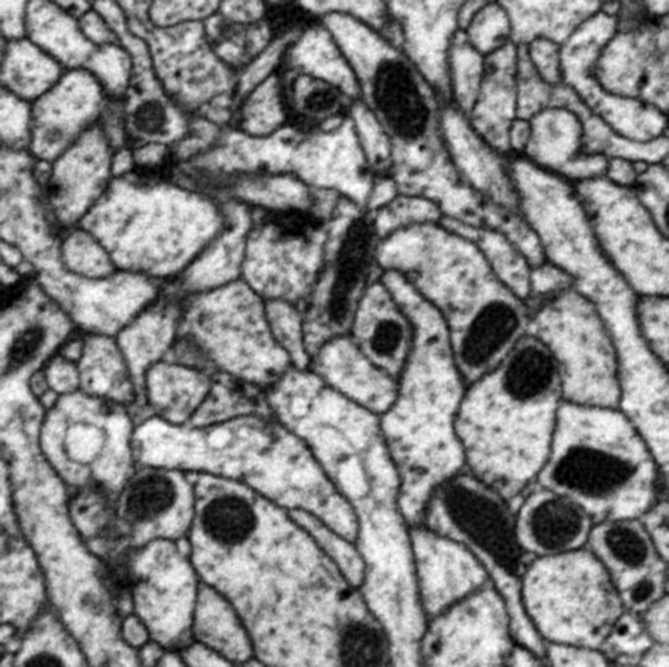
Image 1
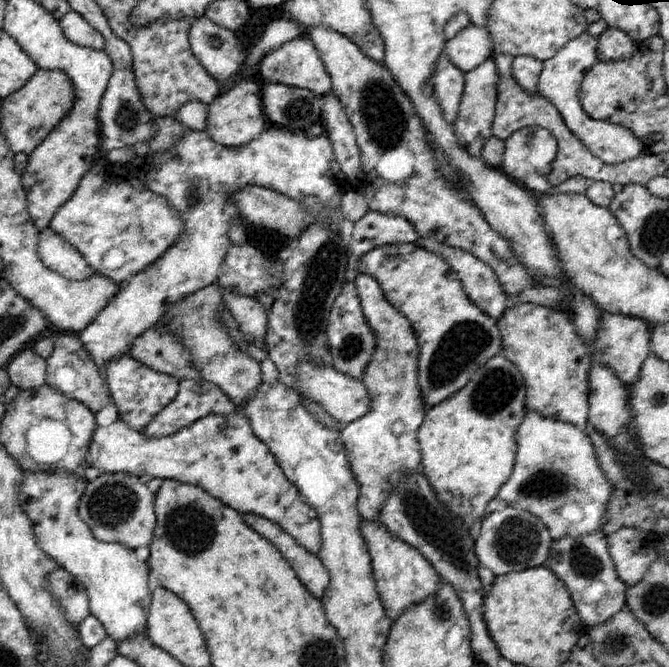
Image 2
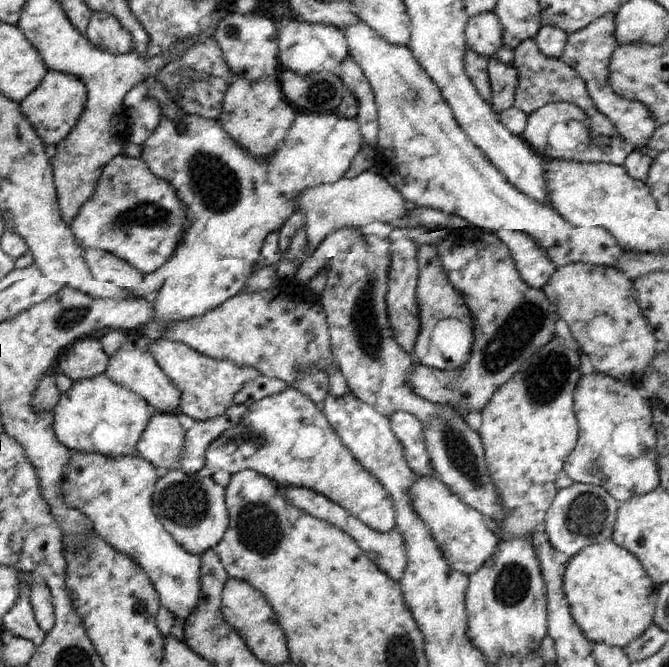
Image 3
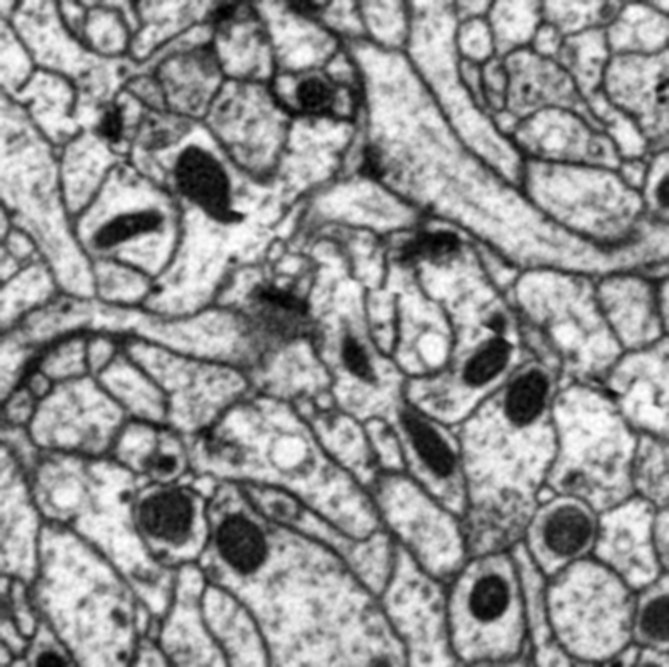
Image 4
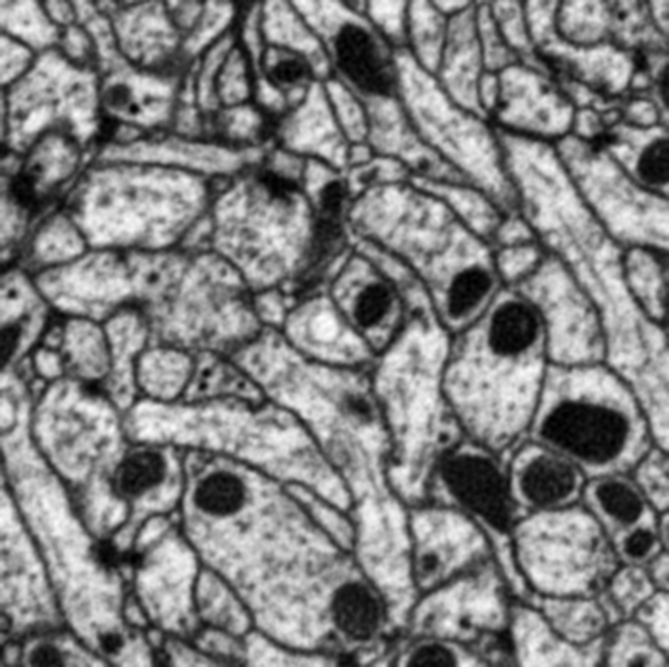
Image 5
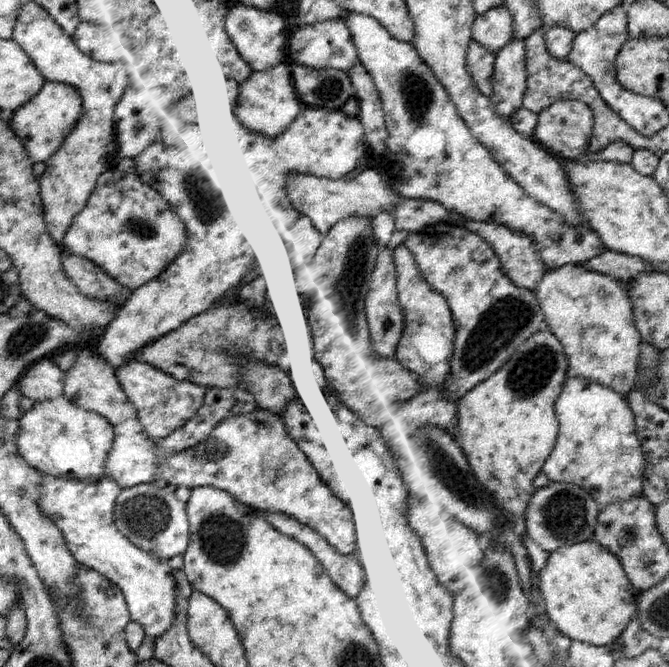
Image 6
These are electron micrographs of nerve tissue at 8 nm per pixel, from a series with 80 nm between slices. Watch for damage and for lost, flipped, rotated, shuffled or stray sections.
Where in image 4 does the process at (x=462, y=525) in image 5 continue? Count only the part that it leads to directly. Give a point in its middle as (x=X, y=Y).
(x=434, y=538)

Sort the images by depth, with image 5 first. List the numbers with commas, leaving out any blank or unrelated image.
5, 1, 2, 6, 3, 4

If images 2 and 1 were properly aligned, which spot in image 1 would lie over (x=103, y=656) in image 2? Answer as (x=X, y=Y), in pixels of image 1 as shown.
(x=147, y=655)

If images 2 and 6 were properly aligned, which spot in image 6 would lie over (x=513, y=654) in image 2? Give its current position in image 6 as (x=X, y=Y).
(x=567, y=627)

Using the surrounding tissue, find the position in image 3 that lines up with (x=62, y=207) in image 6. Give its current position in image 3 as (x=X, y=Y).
(x=74, y=195)

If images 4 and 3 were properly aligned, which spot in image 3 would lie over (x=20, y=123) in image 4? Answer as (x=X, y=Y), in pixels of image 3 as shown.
(x=13, y=118)

